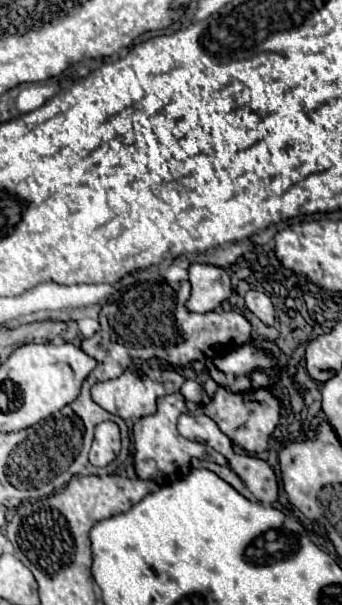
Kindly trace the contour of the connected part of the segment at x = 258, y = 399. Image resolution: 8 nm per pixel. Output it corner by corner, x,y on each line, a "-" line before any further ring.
218,387
218,391
208,405
203,405
203,413
218,425
234,445
248,453
262,453
266,451
268,439
278,425
280,401
268,389
250,389
244,393
232,393
232,391
226,391
224,387

